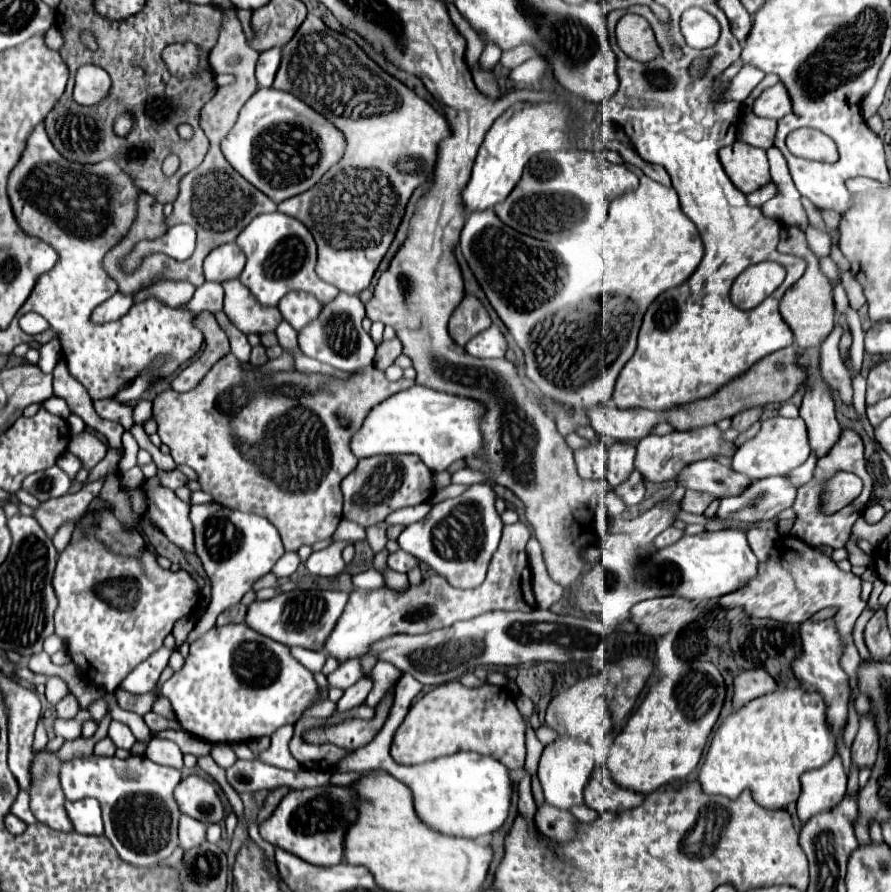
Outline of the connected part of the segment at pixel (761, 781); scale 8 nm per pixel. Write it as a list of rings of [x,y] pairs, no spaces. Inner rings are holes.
[[[777,689],[777,691],[771,691],[767,695],[761,695],[753,701],[749,701],[747,705],[743,705],[741,709],[733,711],[723,723],[721,727],[713,734],[711,741],[711,747],[707,751],[707,757],[705,757],[705,763],[699,771],[699,783],[701,783],[701,789],[703,793],[707,795],[723,795],[723,797],[729,797],[729,799],[737,799],[743,791],[751,791],[753,795],[753,801],[757,801],[757,805],[765,807],[765,809],[785,809],[789,803],[795,803],[799,793],[801,793],[801,783],[799,783],[799,777],[801,773],[809,771],[809,769],[817,769],[817,767],[823,767],[825,763],[831,761],[831,757],[835,755],[835,737],[827,725],[827,719],[825,719],[825,703],[821,699],[821,695],[817,695],[815,691],[803,691],[803,689]]]

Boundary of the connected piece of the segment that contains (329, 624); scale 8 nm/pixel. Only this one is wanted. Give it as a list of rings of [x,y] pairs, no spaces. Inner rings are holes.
[[[293,589],[289,593],[279,593],[273,599],[267,601],[253,601],[247,611],[247,625],[251,629],[263,633],[265,637],[271,637],[283,645],[297,645],[311,651],[323,651],[325,637],[321,631],[333,631],[337,619],[341,617],[345,603],[349,595],[343,591],[303,591]]]

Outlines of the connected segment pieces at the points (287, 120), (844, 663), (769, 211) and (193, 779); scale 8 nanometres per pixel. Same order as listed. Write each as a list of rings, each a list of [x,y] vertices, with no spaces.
[[[277,89],[255,91],[239,111],[233,129],[221,141],[221,151],[231,167],[275,203],[311,189],[337,163],[343,149],[343,135],[325,117],[313,113],[309,105],[291,93]]]
[[[785,535],[775,541],[767,559],[759,563],[757,575],[753,579],[749,579],[741,589],[737,589],[729,595],[723,595],[719,599],[719,605],[725,609],[741,607],[749,617],[775,619],[781,623],[803,623],[825,607],[837,607],[839,609],[839,613],[835,615],[837,629],[845,637],[845,653],[841,657],[841,667],[849,675],[851,699],[853,699],[849,703],[851,703],[851,707],[855,705],[855,699],[859,695],[857,671],[861,665],[861,657],[853,645],[851,631],[853,631],[857,617],[861,615],[861,611],[867,605],[861,599],[861,579],[857,575],[841,571],[837,567],[837,563],[829,555],[821,553],[817,547],[811,547],[793,535]]]
[[[775,181],[777,185],[777,193],[773,199],[769,199],[761,211],[765,213],[765,217],[773,217],[777,219],[781,225],[797,225],[799,229],[807,229],[807,215],[805,209],[801,205],[801,195],[795,189],[793,181]]]
[[[189,775],[175,787],[175,801],[181,813],[203,823],[219,823],[225,817],[215,787],[199,775]]]

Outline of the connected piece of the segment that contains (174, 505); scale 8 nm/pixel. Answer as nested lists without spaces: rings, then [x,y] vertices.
[[[157,487],[147,495],[149,515],[161,527],[171,543],[187,553],[195,553],[193,525],[189,521],[189,505],[185,505],[171,489]]]

